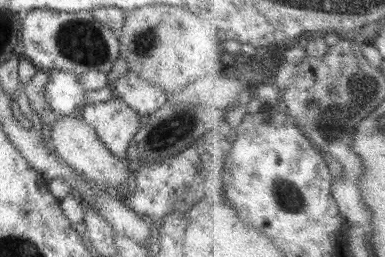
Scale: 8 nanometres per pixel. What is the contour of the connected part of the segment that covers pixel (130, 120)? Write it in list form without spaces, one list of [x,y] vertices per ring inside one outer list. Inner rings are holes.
[[[114,97],[105,102],[86,104],[78,113],[88,126],[93,126],[100,142],[114,156],[125,158],[128,145],[141,125],[136,112]]]

